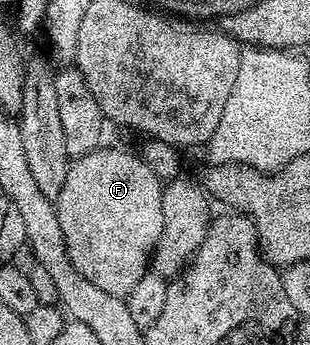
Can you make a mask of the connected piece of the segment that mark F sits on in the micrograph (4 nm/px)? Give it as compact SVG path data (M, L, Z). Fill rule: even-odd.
M107 146L78 156L68 166L65 185L61 185L61 193L54 200L54 205L61 233L65 233L67 252L73 265L77 265L77 273L81 273L85 281L97 285L97 289L105 289L105 293L126 297L133 285L137 285L137 281L147 274L151 256L159 244L164 184L136 152L134 155L131 151L118 151Z

